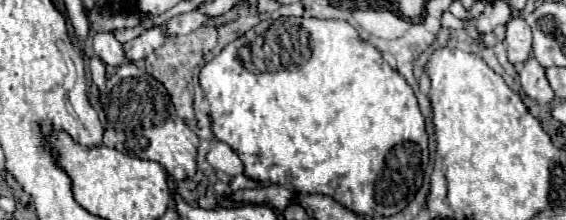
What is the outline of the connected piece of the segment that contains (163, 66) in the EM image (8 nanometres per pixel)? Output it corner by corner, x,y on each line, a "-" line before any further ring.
207,24
207,26
201,26
199,30
187,34
187,36
169,36
161,48
153,50
145,58
147,72
167,88
171,102
177,110
177,116
183,120
195,118
195,114
193,114
193,68
197,64
201,64
203,48
213,48
215,44
217,44
217,30
215,30
215,26

